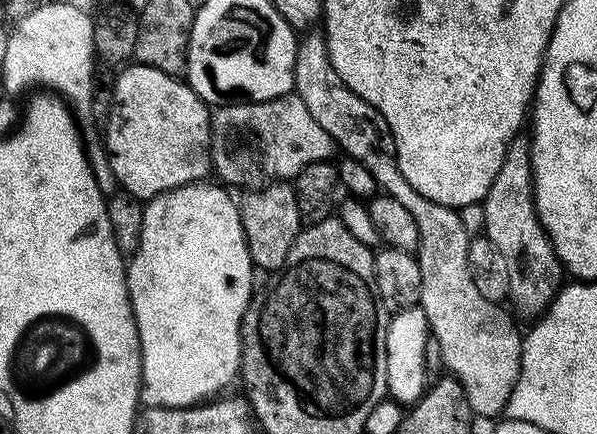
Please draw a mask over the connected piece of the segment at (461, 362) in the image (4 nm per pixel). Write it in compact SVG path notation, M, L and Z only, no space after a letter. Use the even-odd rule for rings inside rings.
M315 29L304 35L307 36L304 39L302 36L295 45L294 94L301 96L309 113L331 132L336 144L342 150L344 147L350 158L361 161L361 165L376 173L382 172L383 163L391 162L389 172L378 180L377 185L400 201L417 225L415 256L422 277L418 304L426 315L432 338L441 346L443 366L465 389L466 400L474 416L500 416L507 408L520 375L522 334L503 311L504 308L482 296L473 281L468 263L471 233L468 233L458 210L429 201L412 189L400 172L398 160L393 159L395 139L385 117L376 107L343 86L341 77L337 77L337 71L329 61L326 38Z

